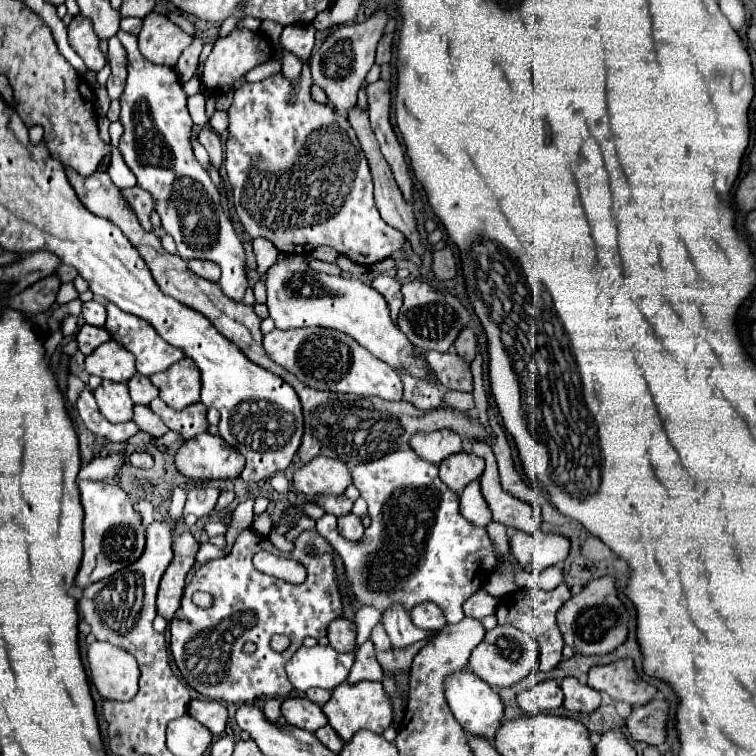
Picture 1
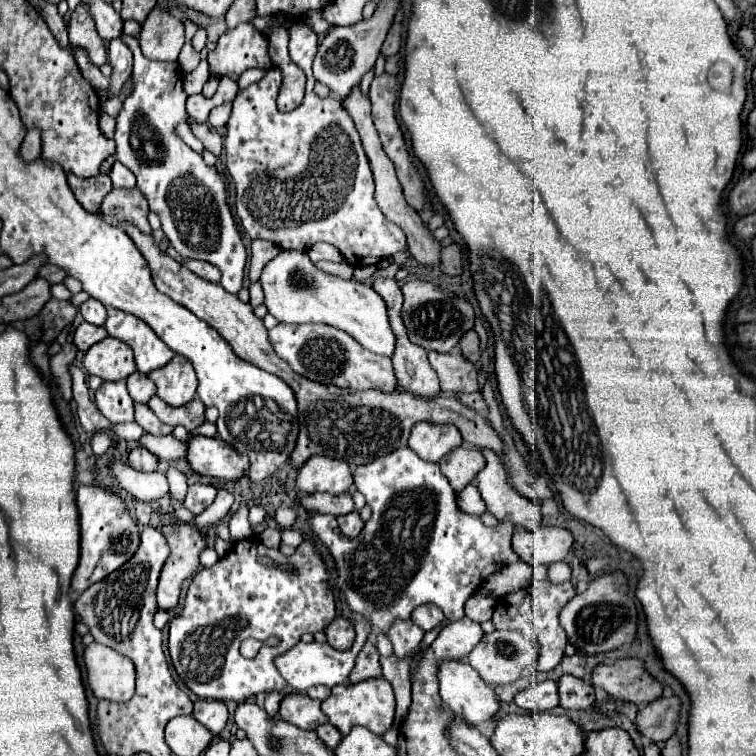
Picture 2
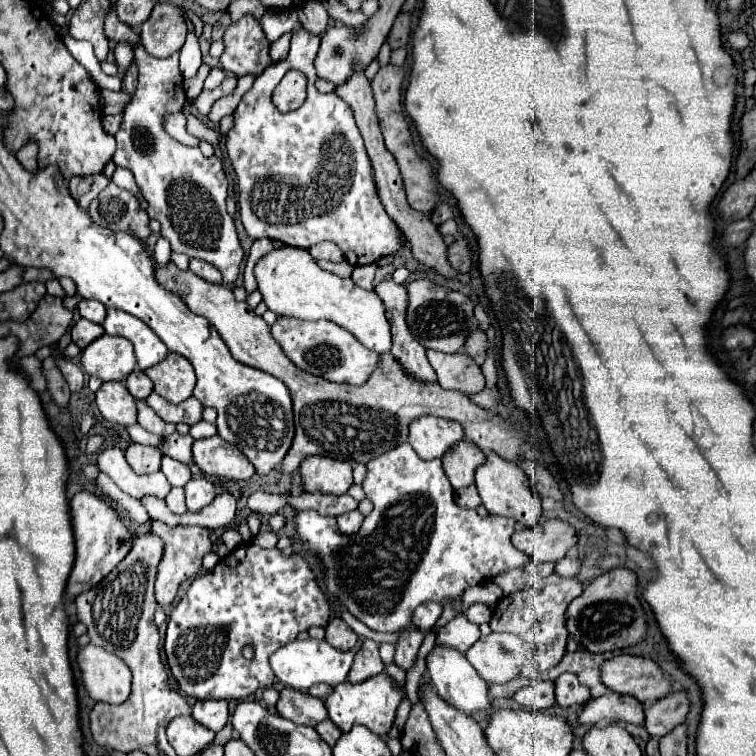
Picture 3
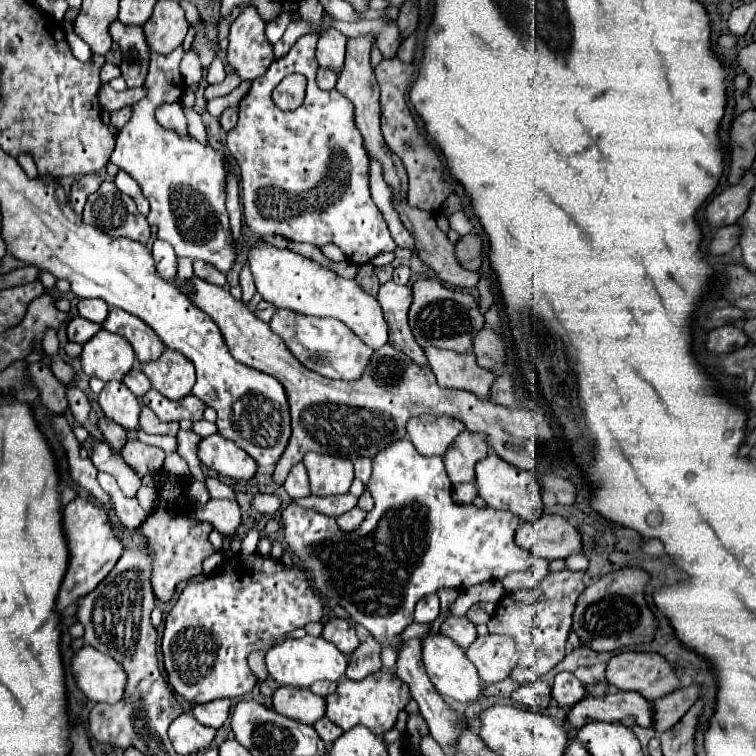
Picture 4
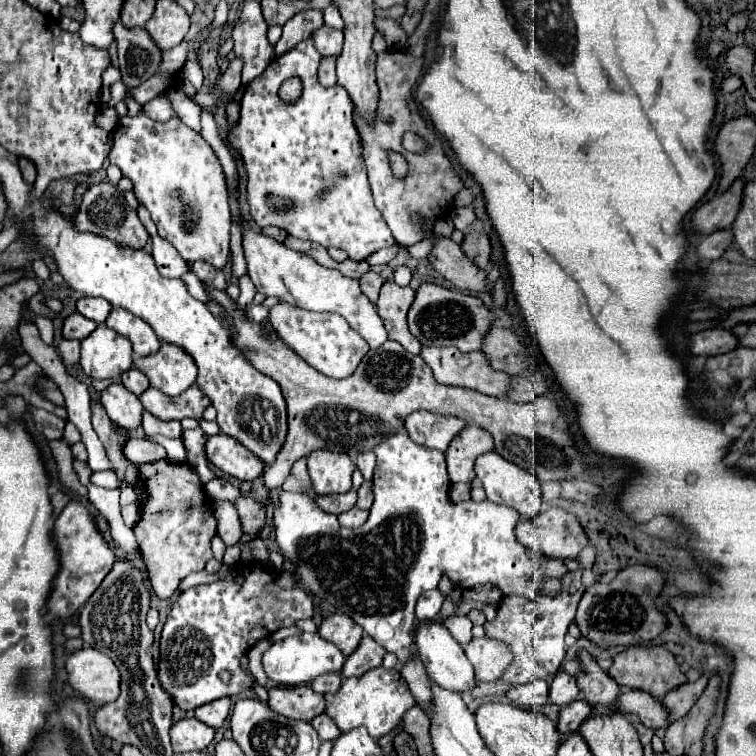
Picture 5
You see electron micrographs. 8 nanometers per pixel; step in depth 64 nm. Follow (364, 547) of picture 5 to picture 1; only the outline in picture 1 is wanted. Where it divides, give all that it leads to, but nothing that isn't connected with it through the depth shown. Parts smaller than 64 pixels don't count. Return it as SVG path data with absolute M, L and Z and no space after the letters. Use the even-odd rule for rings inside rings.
M412 448L392 452L376 462L356 465L351 470L351 476L353 485L368 504L371 518L370 528L366 528L364 538L360 542L344 540L338 534L336 516L332 514L324 514L316 526L316 530L332 544L336 554L344 560L350 592L360 604L372 604L380 612L384 612L394 602L404 604L404 608L408 610L420 602L434 602L444 610L448 624L460 622L464 618L462 604L478 588L482 588L484 580L492 574L498 560L488 532L470 524L460 514L460 496L438 478L438 466L428 464L426 460L416 456Z

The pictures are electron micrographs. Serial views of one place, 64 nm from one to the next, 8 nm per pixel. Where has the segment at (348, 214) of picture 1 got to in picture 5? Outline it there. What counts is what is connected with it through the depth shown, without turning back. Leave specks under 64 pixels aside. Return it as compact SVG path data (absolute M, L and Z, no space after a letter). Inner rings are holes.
M312 38L308 40L302 40L300 44L296 44L290 52L274 58L270 62L270 66L262 72L262 76L254 78L248 86L246 86L246 92L240 100L240 120L236 124L236 128L230 132L228 140L232 144L234 150L238 150L242 162L244 162L244 170L246 170L246 176L248 176L248 182L246 182L246 200L248 200L248 206L250 206L250 216L254 220L254 224L258 228L266 228L266 226L276 226L280 230L284 230L286 234L294 236L294 238L300 238L300 240L310 240L310 242L318 242L322 244L324 248L330 248L330 246L336 246L336 248L342 248L348 258L352 260L366 260L370 254L386 248L386 246L394 246L394 238L388 230L388 226L384 224L384 218L380 216L378 208L374 206L374 200L372 200L372 192L370 192L370 184L368 184L368 176L366 176L366 168L364 168L364 160L362 160L362 148L360 148L360 134L356 132L356 126L354 126L354 120L352 120L352 112L354 112L354 104L350 100L350 96L344 92L344 88L340 86L332 86L332 88L324 88L318 84L318 76L316 76L316 70L318 70L318 64L320 64L320 54L316 52L316 46L312 44ZM292 76L298 76L304 84L304 90L302 90L302 96L296 104L284 104L280 98L278 98L278 88L280 84L286 80L286 78L292 78Z

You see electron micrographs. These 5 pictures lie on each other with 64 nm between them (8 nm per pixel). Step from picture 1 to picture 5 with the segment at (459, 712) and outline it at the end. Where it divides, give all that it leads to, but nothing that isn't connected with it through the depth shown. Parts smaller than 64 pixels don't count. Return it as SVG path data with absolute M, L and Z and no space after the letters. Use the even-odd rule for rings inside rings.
M424 622L424 624L418 624L416 646L418 646L420 660L424 662L426 672L428 672L428 676L430 676L430 680L434 684L438 684L444 690L458 692L458 694L470 692L476 686L474 666L466 660L464 648L452 638L452 634L440 622Z

